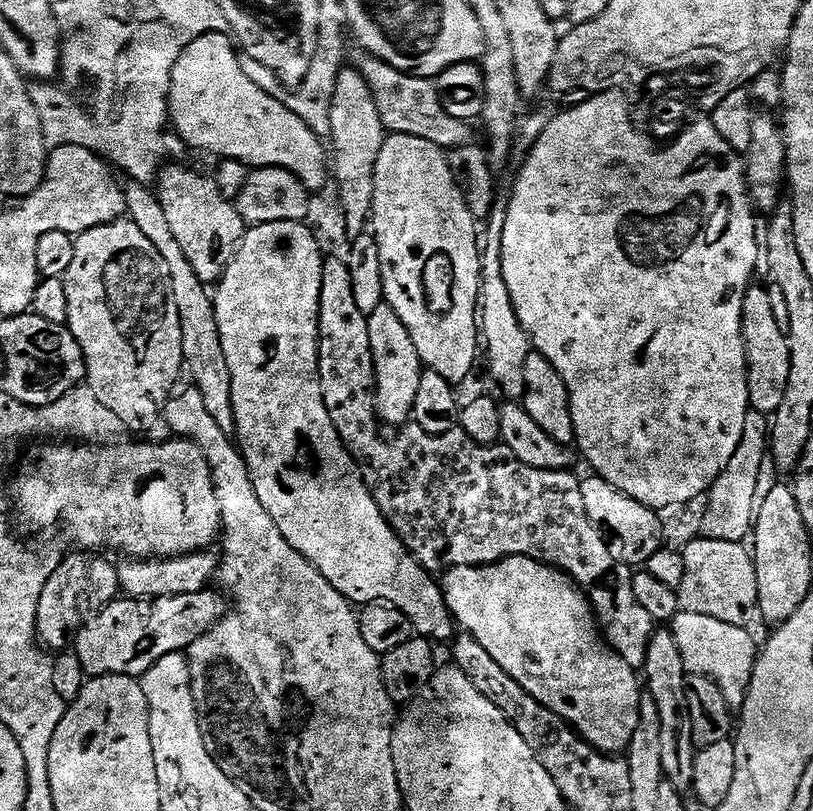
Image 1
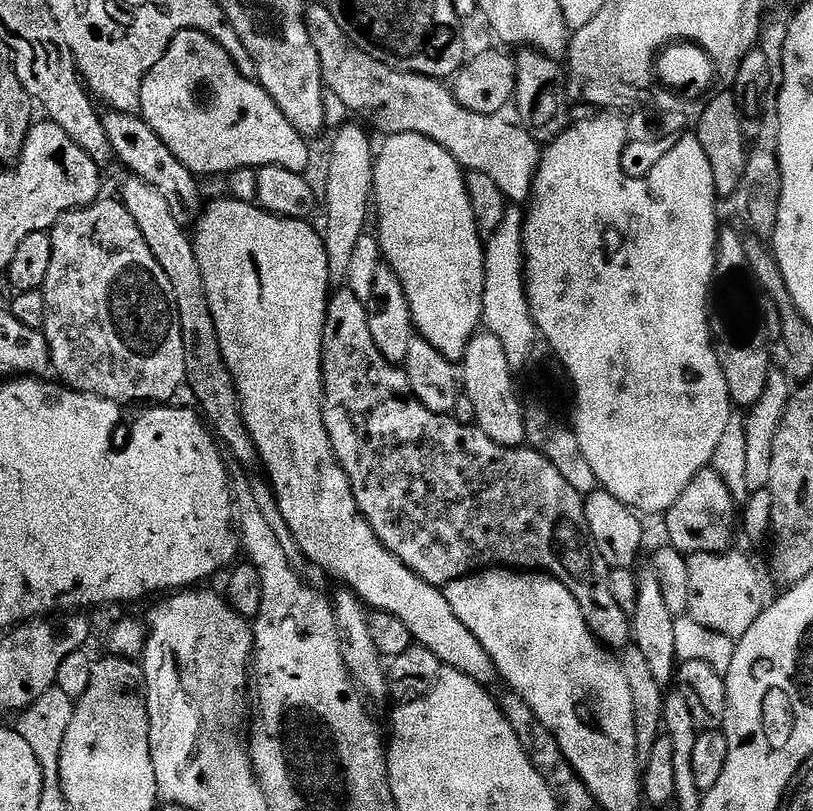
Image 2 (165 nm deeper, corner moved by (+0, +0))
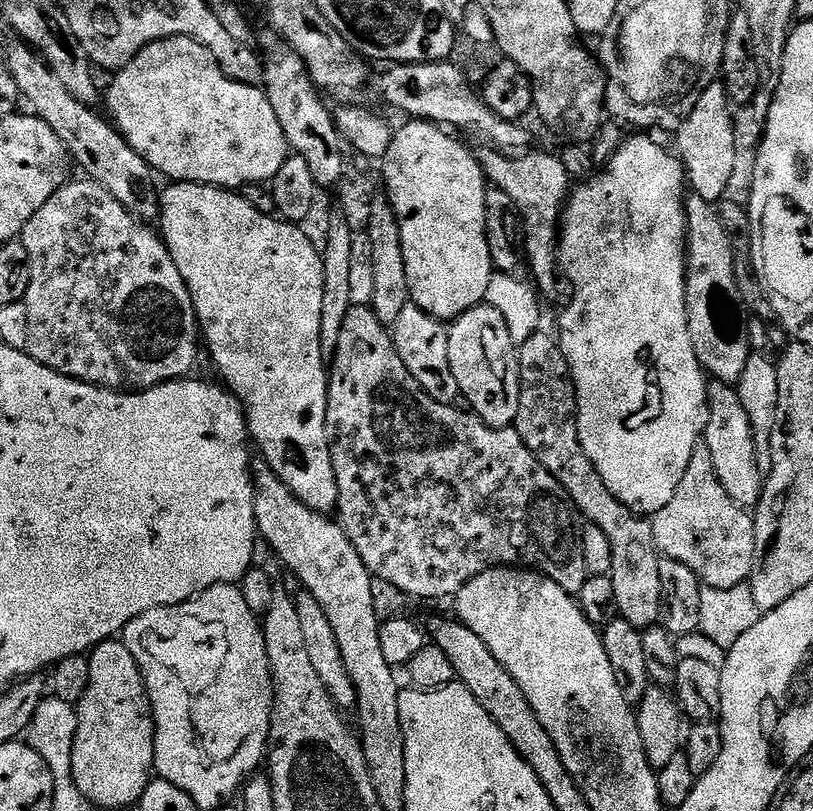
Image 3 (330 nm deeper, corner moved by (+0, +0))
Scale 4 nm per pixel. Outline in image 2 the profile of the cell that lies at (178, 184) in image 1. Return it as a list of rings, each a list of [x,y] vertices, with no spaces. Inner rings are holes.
[[[108,110],[101,115],[100,121],[106,130],[106,138],[110,138],[113,157],[117,161],[121,160],[129,168],[127,171],[131,175],[142,178],[144,182],[154,186],[154,190],[158,190],[162,198],[166,198],[166,206],[170,206],[170,214],[174,214],[179,224],[188,226],[190,223],[191,225],[202,212],[201,181],[196,173],[182,166],[178,158],[174,158],[170,146],[166,146],[166,142],[162,142],[162,138],[158,138],[158,134],[154,134],[152,127],[139,115]]]

